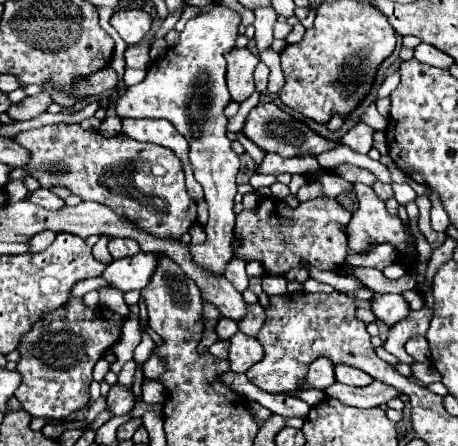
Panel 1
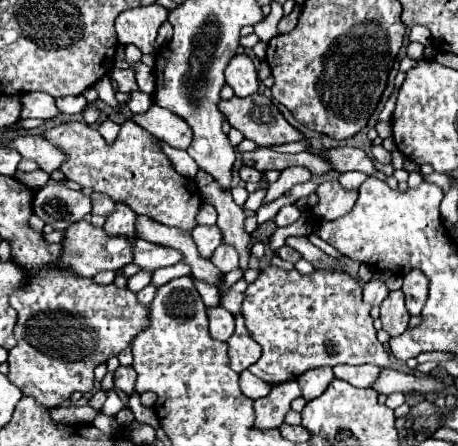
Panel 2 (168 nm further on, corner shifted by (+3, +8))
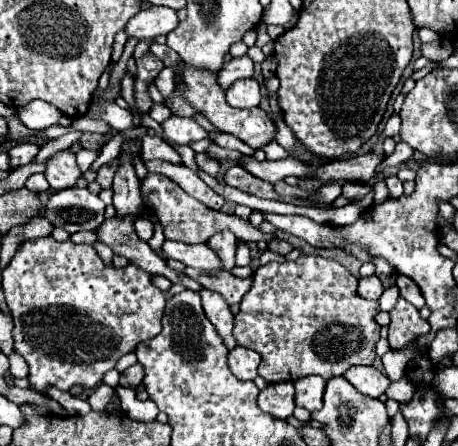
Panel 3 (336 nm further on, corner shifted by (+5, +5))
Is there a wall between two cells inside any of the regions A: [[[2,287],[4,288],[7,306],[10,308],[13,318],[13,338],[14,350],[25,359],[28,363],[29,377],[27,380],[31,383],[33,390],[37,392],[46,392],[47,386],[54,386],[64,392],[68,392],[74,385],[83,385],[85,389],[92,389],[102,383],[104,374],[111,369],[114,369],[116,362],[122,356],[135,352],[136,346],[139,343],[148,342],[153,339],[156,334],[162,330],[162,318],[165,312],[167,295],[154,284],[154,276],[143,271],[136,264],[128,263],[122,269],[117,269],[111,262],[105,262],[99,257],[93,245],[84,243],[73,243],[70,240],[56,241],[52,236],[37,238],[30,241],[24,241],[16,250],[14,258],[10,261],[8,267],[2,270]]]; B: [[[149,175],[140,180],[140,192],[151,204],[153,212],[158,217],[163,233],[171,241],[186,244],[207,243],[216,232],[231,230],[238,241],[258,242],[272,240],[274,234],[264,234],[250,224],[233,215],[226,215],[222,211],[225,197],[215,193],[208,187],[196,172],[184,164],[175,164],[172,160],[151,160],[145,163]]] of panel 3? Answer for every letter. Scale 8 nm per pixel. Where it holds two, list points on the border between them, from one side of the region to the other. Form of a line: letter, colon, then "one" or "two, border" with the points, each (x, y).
A: one
B: two, border (149, 173), (158, 172), (164, 174), (192, 197), (199, 199), (211, 208), (219, 210)

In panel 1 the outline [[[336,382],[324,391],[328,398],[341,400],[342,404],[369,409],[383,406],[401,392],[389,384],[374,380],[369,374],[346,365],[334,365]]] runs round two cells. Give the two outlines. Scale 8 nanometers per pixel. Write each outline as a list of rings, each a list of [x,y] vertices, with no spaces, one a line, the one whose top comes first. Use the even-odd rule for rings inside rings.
[[[334,365],[335,379],[346,386],[355,386],[356,388],[364,388],[368,384],[372,384],[374,378],[351,366]]]
[[[374,380],[372,384],[368,384],[364,388],[346,386],[346,384],[336,381],[324,391],[324,394],[328,398],[341,400],[342,404],[369,409],[383,406],[394,398],[399,398],[402,393],[398,388]]]

